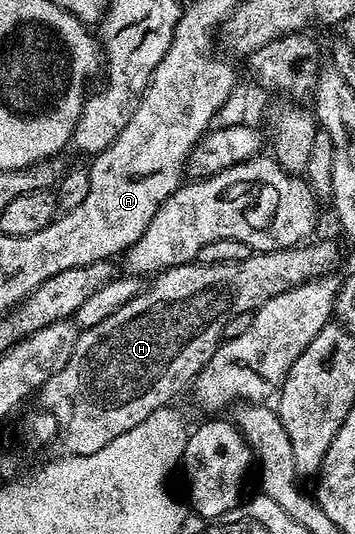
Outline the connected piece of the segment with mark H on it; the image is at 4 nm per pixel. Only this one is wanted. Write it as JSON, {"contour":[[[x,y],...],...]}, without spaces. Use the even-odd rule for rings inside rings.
{"contour":[[[319,240],[316,244],[304,243],[302,246],[294,248],[278,248],[277,251],[271,252],[271,258],[265,258],[265,252],[261,252],[261,258],[251,255],[241,262],[225,262],[224,264],[201,264],[192,262],[190,264],[179,264],[175,268],[168,268],[167,271],[158,273],[154,277],[155,280],[151,285],[147,284],[132,300],[125,302],[119,310],[114,310],[113,314],[109,314],[103,322],[98,322],[97,326],[92,328],[84,328],[78,333],[76,338],[76,346],[64,366],[64,369],[57,374],[53,374],[48,381],[45,381],[43,387],[37,392],[37,398],[43,404],[42,407],[50,412],[51,417],[55,419],[55,427],[57,429],[57,441],[63,447],[62,455],[84,456],[85,454],[97,454],[97,450],[101,450],[101,446],[109,446],[109,442],[113,442],[113,438],[121,438],[121,434],[125,434],[125,430],[133,430],[133,426],[137,426],[137,422],[145,422],[145,418],[149,418],[149,414],[153,414],[153,410],[158,408],[166,408],[172,403],[171,400],[183,387],[190,385],[198,376],[199,371],[209,362],[209,358],[215,353],[223,340],[223,327],[230,320],[237,318],[235,308],[239,308],[239,316],[249,312],[249,306],[259,308],[265,302],[269,302],[271,296],[277,294],[285,294],[289,290],[293,290],[297,286],[306,284],[308,280],[316,280],[318,276],[330,276],[336,271],[335,267],[339,264],[339,244],[335,240]]]}

